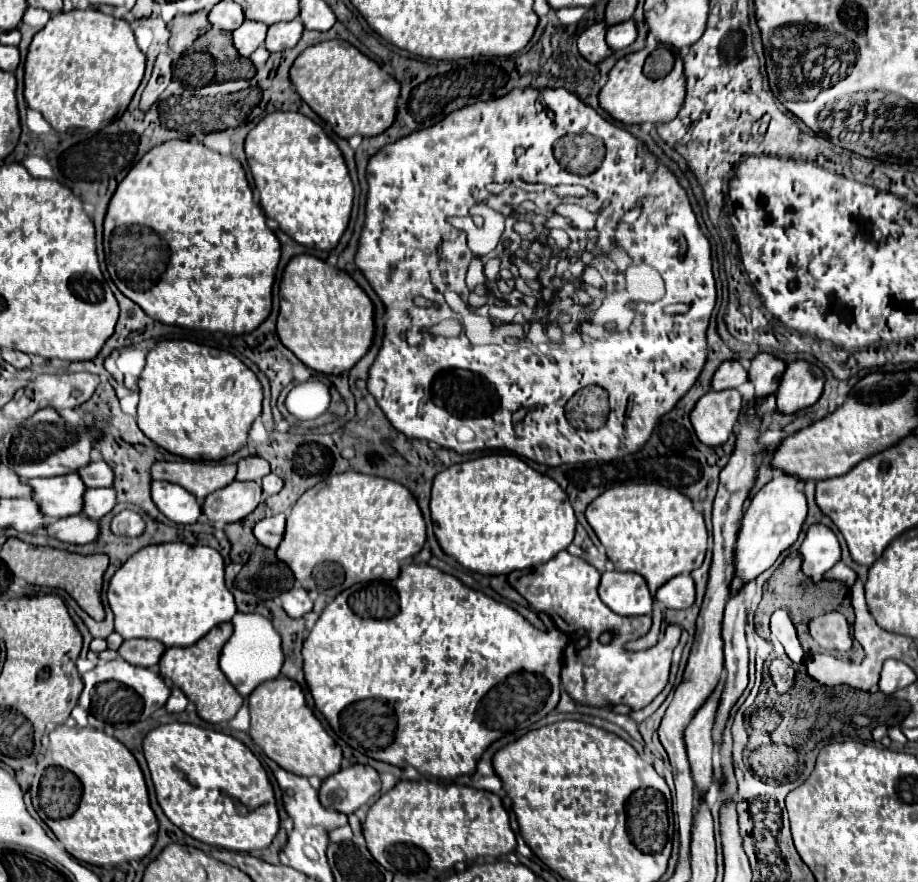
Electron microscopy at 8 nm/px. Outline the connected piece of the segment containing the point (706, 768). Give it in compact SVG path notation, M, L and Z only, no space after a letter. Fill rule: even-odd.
M716 688L712 696L696 710L684 728L684 744L688 752L688 762L692 770L692 778L698 790L698 796L706 796L708 788L714 782L714 718L720 702L720 690Z

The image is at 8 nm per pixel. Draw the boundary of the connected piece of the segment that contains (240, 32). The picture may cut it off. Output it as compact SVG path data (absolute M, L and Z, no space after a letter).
M244 20L244 24L232 32L232 36L234 36L234 48L238 50L238 54L244 56L244 58L248 58L258 46L264 44L266 30L268 30L268 26L262 24L262 22Z

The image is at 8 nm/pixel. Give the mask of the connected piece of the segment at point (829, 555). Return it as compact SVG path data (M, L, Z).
M814 524L808 528L806 540L800 546L800 554L804 558L804 574L818 582L840 560L840 544L830 528Z

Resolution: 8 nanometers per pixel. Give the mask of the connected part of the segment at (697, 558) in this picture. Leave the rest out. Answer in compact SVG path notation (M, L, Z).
M620 484L596 498L586 520L606 548L608 560L618 572L636 572L646 580L652 596L678 574L700 568L706 554L706 526L700 512L678 490L660 484Z

